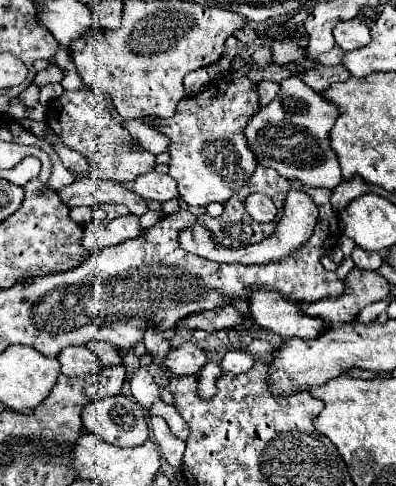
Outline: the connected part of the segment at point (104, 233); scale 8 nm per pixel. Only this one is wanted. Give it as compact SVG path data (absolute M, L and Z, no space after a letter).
M125 215L125 217L117 217L109 223L93 223L89 225L89 239L83 239L81 245L87 251L93 249L105 249L105 247L113 247L119 245L121 241L133 239L137 237L139 231L139 219L135 215Z

